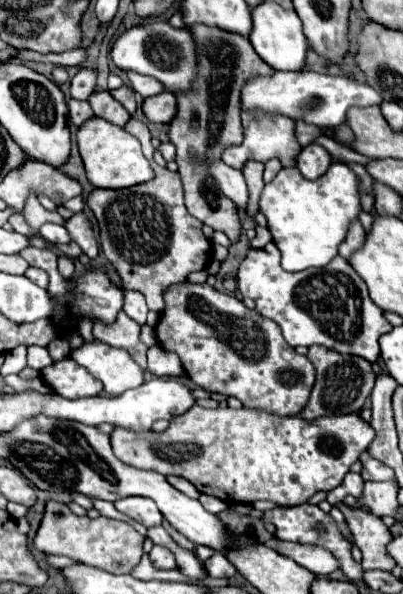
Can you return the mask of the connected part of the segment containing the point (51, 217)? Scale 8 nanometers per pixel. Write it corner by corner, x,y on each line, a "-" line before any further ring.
30,195
26,199
26,205
24,205
24,211
22,211
24,219
28,221
30,227
34,229
40,229
40,225
45,222
53,222
58,224
65,223
65,220
58,215
58,211
48,211
40,205
40,201
36,199
36,195

